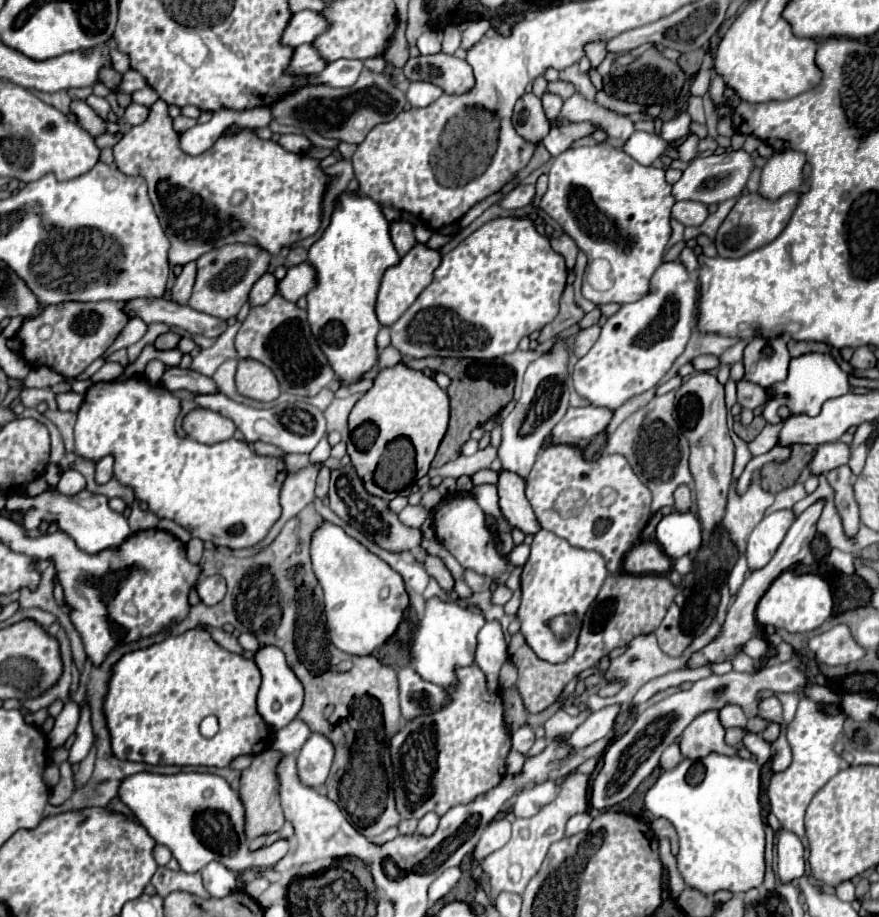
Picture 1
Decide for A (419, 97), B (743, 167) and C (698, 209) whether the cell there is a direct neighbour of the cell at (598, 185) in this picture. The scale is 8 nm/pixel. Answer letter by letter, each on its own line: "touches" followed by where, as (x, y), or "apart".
A: apart
B: touches (671, 191)
C: touches (671, 209)

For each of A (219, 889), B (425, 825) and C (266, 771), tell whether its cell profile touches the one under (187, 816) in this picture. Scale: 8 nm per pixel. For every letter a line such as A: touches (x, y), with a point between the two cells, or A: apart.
A: touches (221, 864)
B: apart
C: touches (244, 812)

